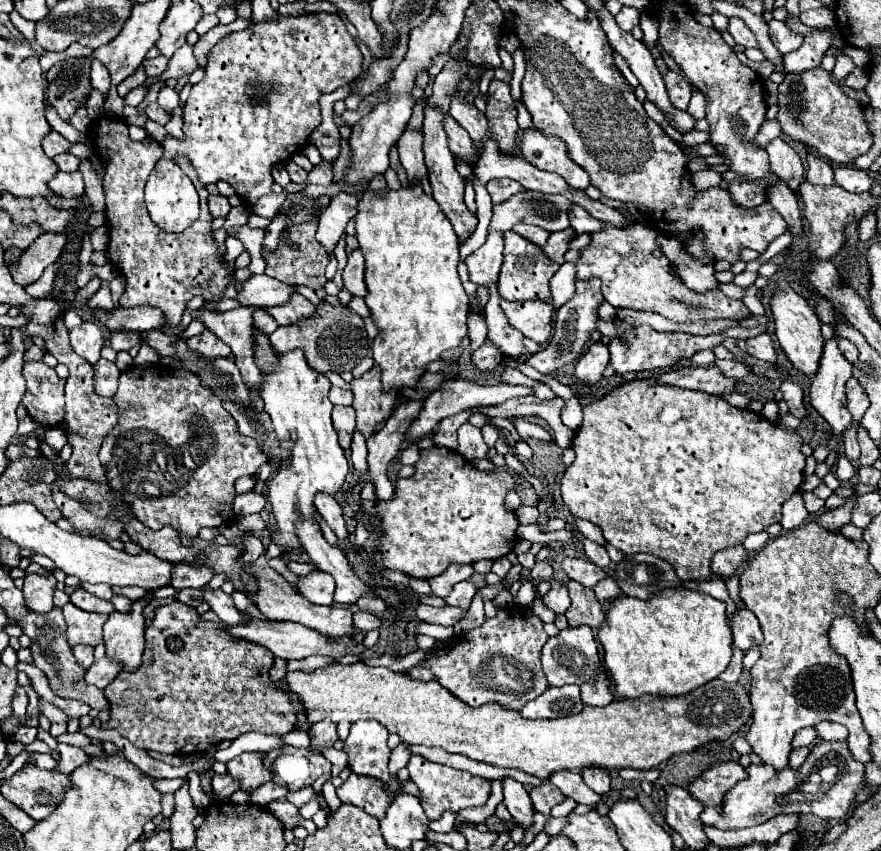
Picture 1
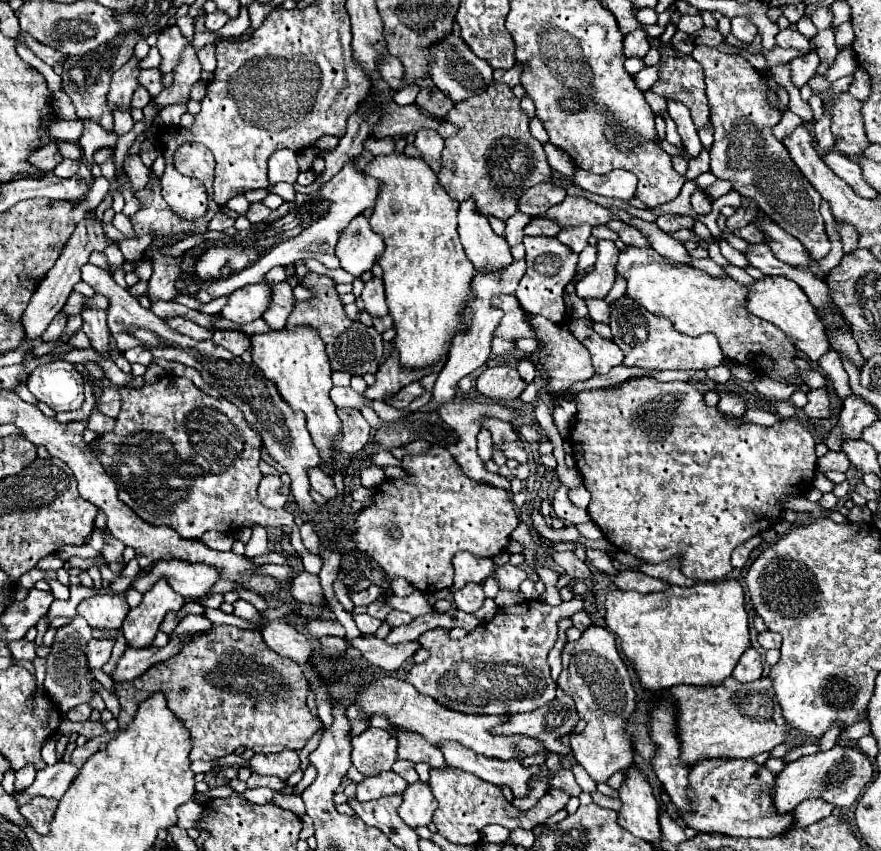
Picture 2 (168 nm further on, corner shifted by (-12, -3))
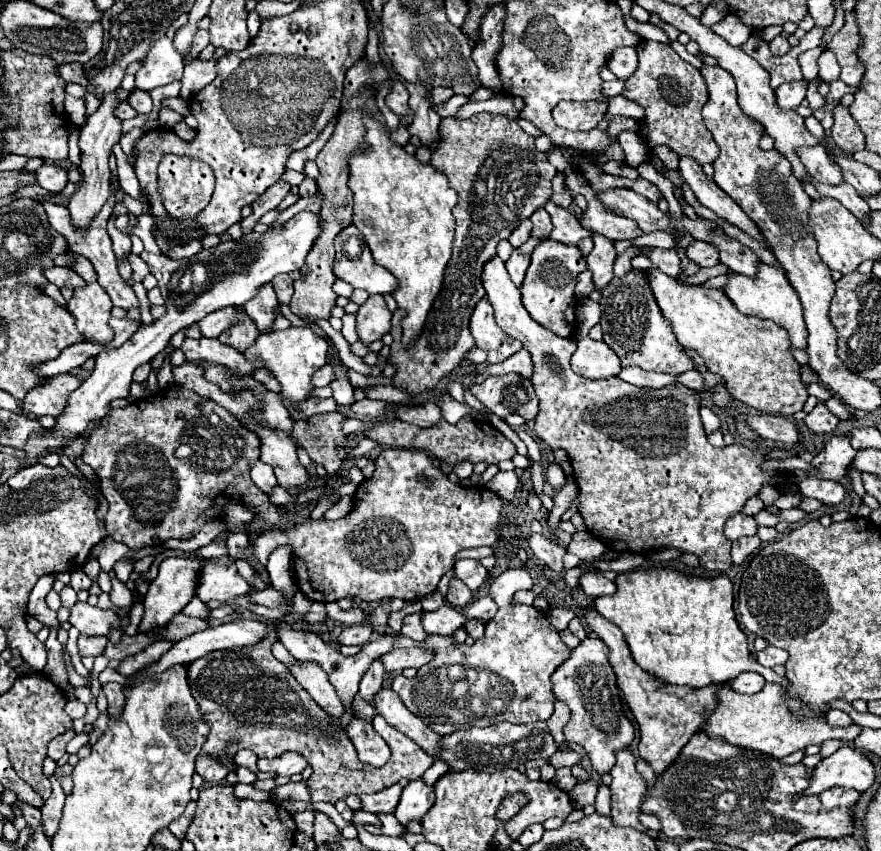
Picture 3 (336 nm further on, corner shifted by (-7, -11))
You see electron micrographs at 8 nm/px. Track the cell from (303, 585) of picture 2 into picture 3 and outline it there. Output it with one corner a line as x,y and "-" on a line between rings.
271,586
261,590
261,592
251,590
247,594
247,598
249,598
251,604
259,604
259,606
267,606
267,608
279,608
283,604
283,594
275,588
271,588

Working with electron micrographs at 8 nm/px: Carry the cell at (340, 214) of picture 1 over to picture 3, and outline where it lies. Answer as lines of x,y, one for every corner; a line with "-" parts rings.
355,226
345,228
335,238
337,258
333,274
345,280
353,288
363,288
369,294
393,294
397,290
397,278
383,266
375,264
369,246

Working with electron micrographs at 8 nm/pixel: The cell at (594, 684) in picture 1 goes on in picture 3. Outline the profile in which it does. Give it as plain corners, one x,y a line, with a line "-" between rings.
585,638
571,654
569,660
565,660
557,672
553,672
551,676
551,682
553,682
553,694
559,702
565,702
571,710
571,718
569,722
565,724
563,728
563,734
565,734
565,740
569,742
575,742
575,744
581,744
589,758
591,758
591,764
595,768
597,774
605,774
611,770
611,766
615,764
615,750
621,750
621,748
627,748
635,736
635,730
633,730
633,724
625,718
623,714
623,708
621,708
621,696
619,696
619,688
617,688
617,682
615,682
615,672
607,660
607,644
599,638

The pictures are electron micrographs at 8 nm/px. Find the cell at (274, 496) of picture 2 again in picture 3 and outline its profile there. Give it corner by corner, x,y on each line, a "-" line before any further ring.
257,460
257,462
253,462
253,464
249,466
249,470
251,470
251,478
253,478
253,482
255,482
263,492
271,492
273,486
277,486
273,468
271,468
269,464

